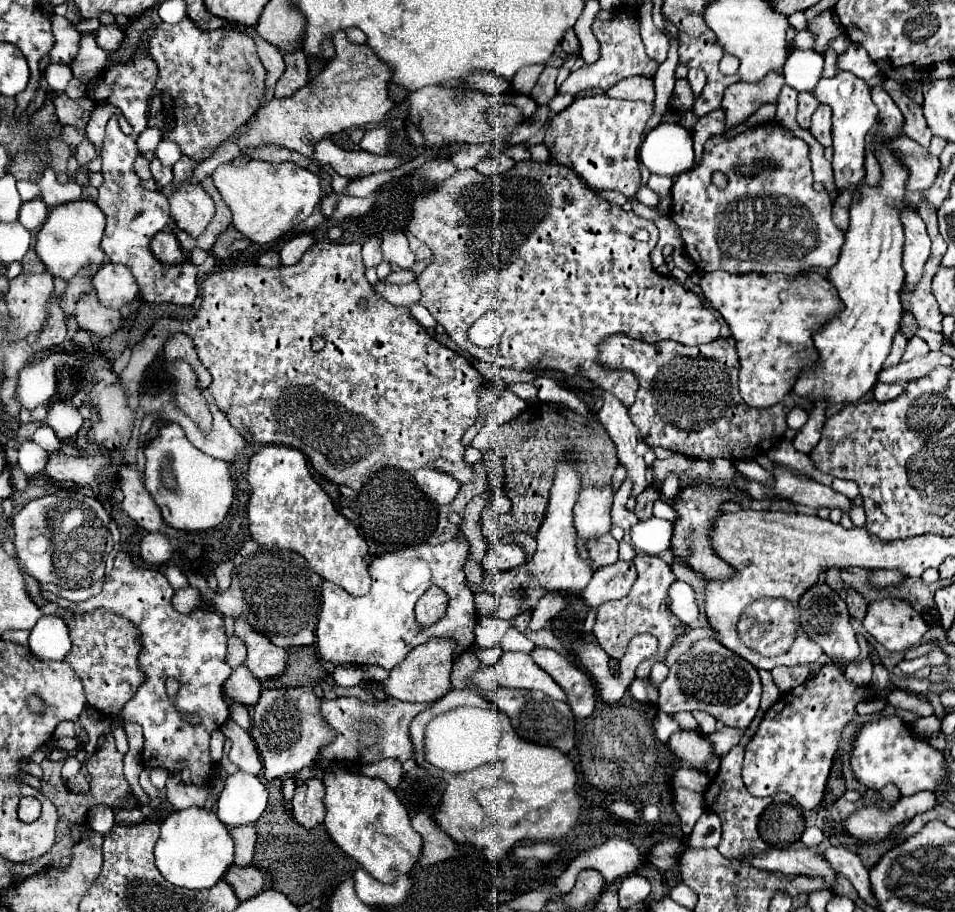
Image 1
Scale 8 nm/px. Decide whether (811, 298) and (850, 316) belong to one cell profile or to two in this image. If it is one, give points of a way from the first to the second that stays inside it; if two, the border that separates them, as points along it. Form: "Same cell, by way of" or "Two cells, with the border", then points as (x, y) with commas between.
Two cells, with the border (814, 343), (814, 335), (824, 327), (824, 324), (832, 321), (833, 317), (837, 316), (844, 309), (844, 303), (841, 301), (835, 288)

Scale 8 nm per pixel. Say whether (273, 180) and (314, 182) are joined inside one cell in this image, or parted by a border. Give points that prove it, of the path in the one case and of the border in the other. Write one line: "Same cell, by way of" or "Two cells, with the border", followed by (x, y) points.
Same cell, by way of (311, 179)

